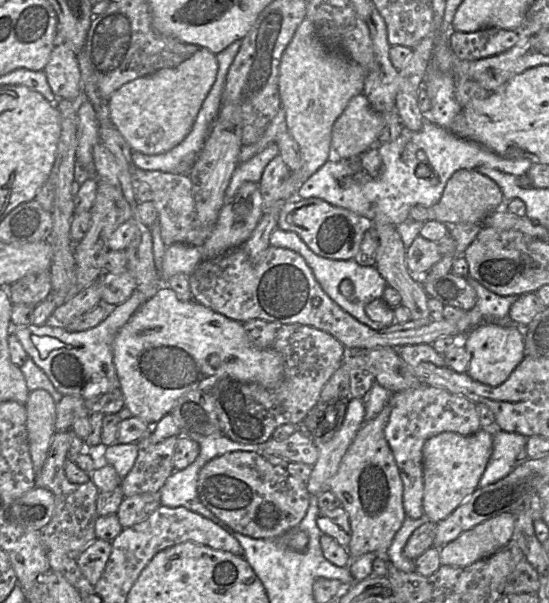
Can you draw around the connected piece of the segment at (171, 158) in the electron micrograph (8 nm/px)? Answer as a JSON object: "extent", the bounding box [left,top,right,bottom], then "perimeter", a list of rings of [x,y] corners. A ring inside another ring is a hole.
{"extent":[132,40,242,175],"perimeter":[[[237,40],[227,46],[224,50],[216,54],[218,62],[218,71],[216,80],[211,87],[207,97],[205,98],[201,109],[196,117],[195,123],[189,132],[189,134],[184,138],[184,140],[175,146],[170,151],[158,154],[158,155],[146,155],[139,152],[132,152],[132,162],[133,164],[142,170],[147,171],[162,171],[165,173],[177,174],[177,175],[188,175],[189,171],[193,167],[196,158],[201,152],[208,136],[213,127],[221,108],[222,94],[225,86],[225,80],[228,70],[233,63],[239,49],[242,40]]]}

